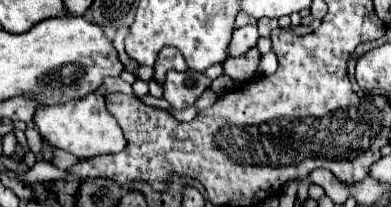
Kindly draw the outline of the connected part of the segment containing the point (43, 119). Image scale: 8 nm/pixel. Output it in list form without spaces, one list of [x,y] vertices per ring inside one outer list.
[[[89,93],[79,101],[69,101],[67,105],[51,105],[43,107],[35,113],[35,125],[39,133],[57,149],[73,153],[75,157],[97,157],[107,153],[119,153],[125,149],[125,137],[113,119],[113,115],[105,107],[105,99],[101,95]]]

